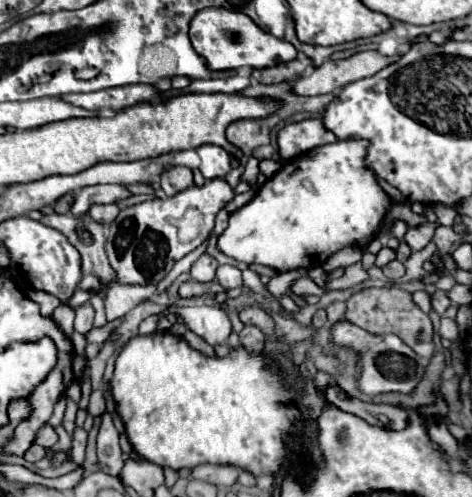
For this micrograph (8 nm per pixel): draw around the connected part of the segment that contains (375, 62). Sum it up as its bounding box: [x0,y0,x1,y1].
[291,51,399,95]

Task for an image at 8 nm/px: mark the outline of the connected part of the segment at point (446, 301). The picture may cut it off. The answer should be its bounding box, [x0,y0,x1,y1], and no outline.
[431,290,451,315]

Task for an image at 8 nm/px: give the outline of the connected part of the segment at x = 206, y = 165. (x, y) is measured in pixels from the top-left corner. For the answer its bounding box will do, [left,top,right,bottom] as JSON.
[197,145,231,181]

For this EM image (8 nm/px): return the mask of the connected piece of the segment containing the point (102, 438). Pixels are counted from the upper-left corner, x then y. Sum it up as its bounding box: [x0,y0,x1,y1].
[97,413,123,477]

